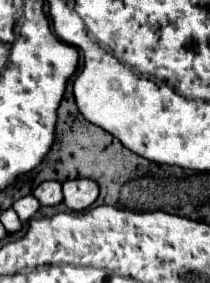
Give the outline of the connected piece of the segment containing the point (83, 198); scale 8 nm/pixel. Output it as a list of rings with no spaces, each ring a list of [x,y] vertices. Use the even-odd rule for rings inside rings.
[[[70,179],[62,185],[64,205],[72,211],[84,211],[98,197],[98,185],[92,179]]]

